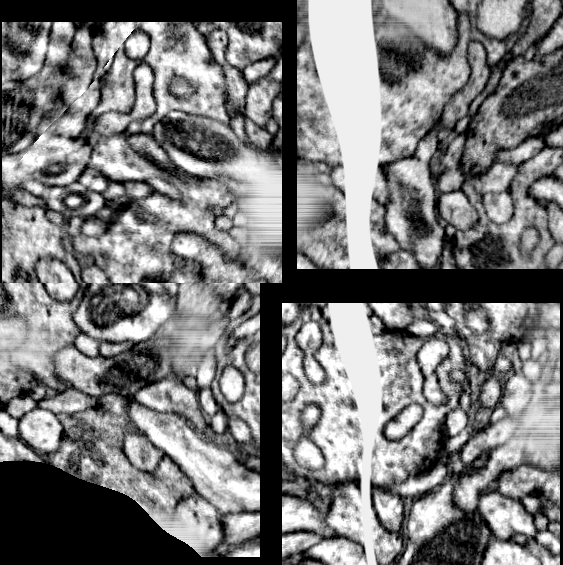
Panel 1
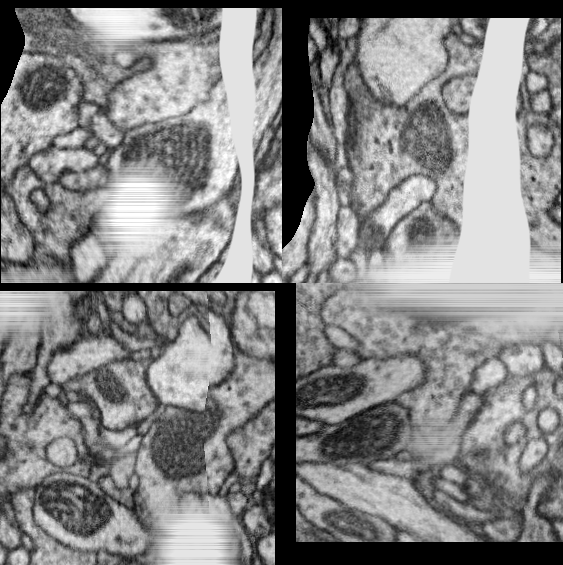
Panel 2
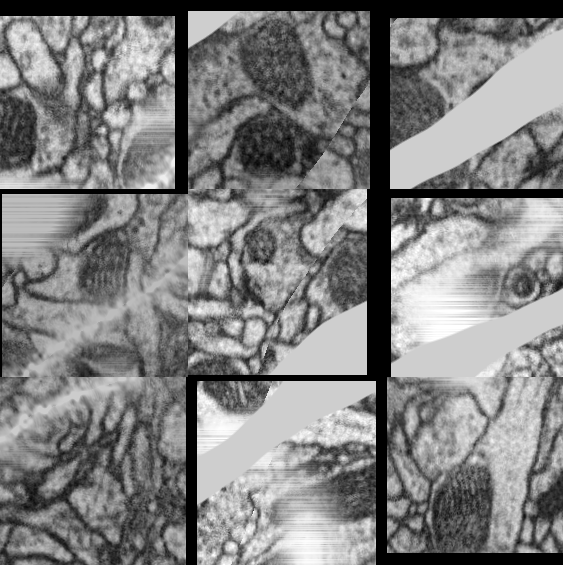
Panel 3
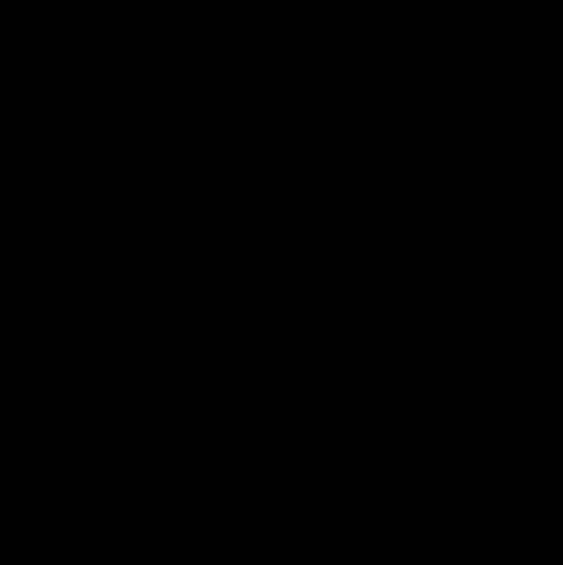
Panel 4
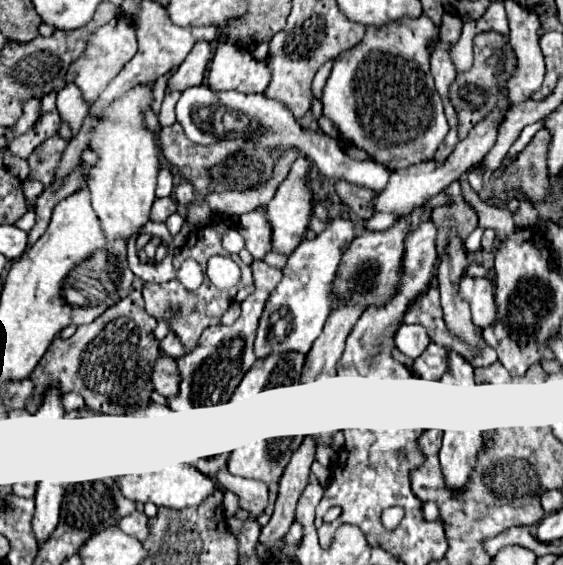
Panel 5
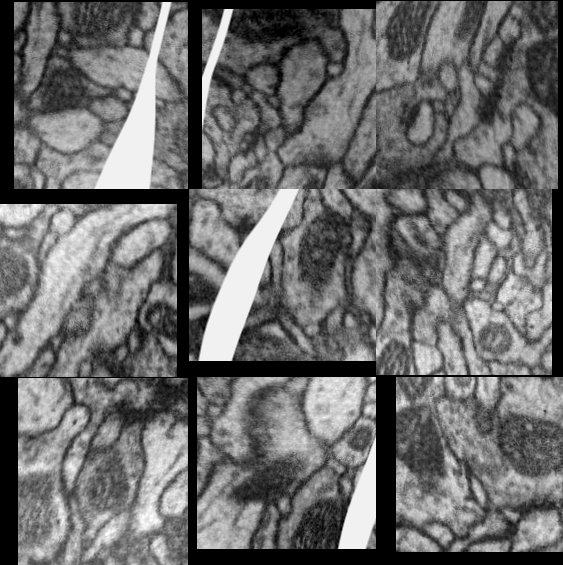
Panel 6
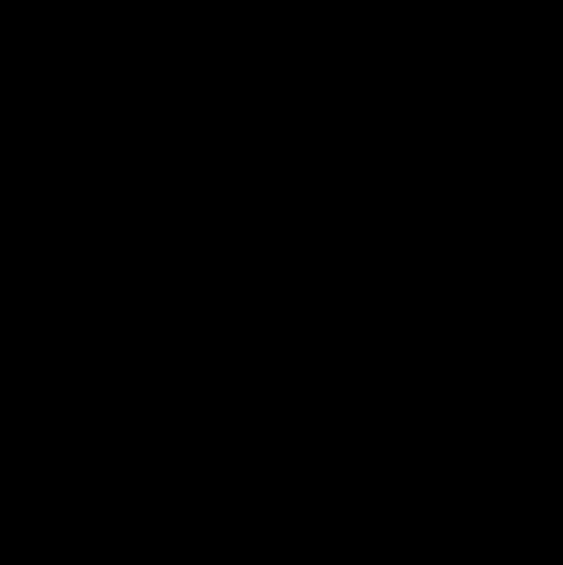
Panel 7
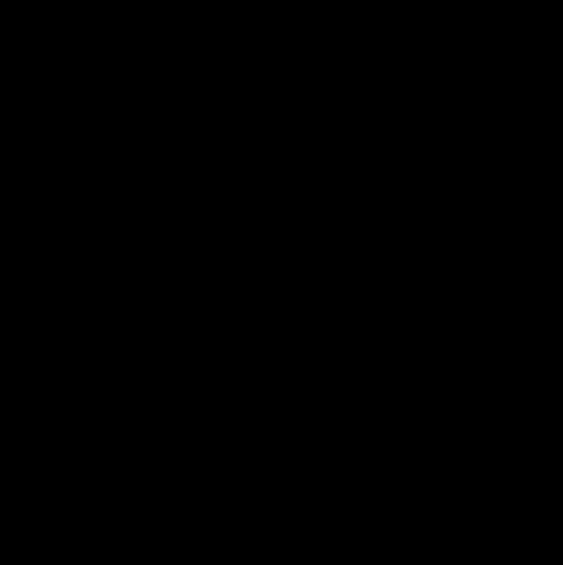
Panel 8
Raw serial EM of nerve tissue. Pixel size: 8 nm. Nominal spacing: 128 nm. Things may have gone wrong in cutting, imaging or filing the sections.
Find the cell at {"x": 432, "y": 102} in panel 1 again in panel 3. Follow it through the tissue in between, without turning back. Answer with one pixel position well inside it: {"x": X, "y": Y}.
{"x": 396, "y": 120}

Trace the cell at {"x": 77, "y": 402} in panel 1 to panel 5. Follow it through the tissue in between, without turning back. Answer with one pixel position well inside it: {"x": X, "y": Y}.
{"x": 136, "y": 525}

